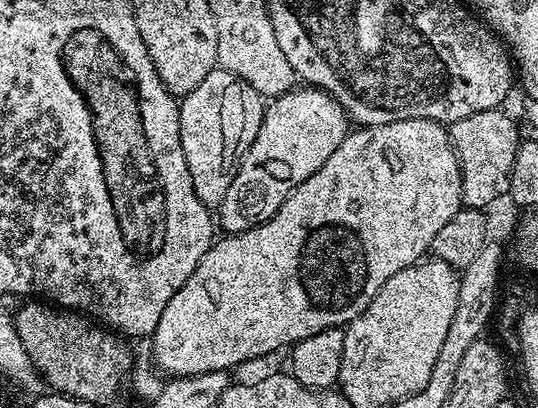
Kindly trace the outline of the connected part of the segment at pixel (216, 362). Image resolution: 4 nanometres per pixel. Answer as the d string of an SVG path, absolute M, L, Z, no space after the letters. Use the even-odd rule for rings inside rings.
M410 118L402 122L390 122L389 124L374 124L360 126L349 131L348 137L341 142L338 150L326 158L326 162L302 186L298 186L278 206L278 210L269 220L261 224L255 224L245 232L233 232L224 234L213 243L208 253L200 259L194 274L182 282L178 294L166 302L166 310L162 310L162 318L158 318L158 326L151 334L152 359L161 373L172 378L182 376L197 376L207 372L228 372L247 360L256 360L259 356L268 356L279 348L291 349L293 344L302 342L302 338L310 338L310 334L325 332L331 328L343 329L398 274L398 270L406 270L411 264L417 263L431 249L434 242L434 234L454 218L462 207L462 174L460 173L460 160L452 149L452 137L449 129L443 124L427 120L426 118Z

